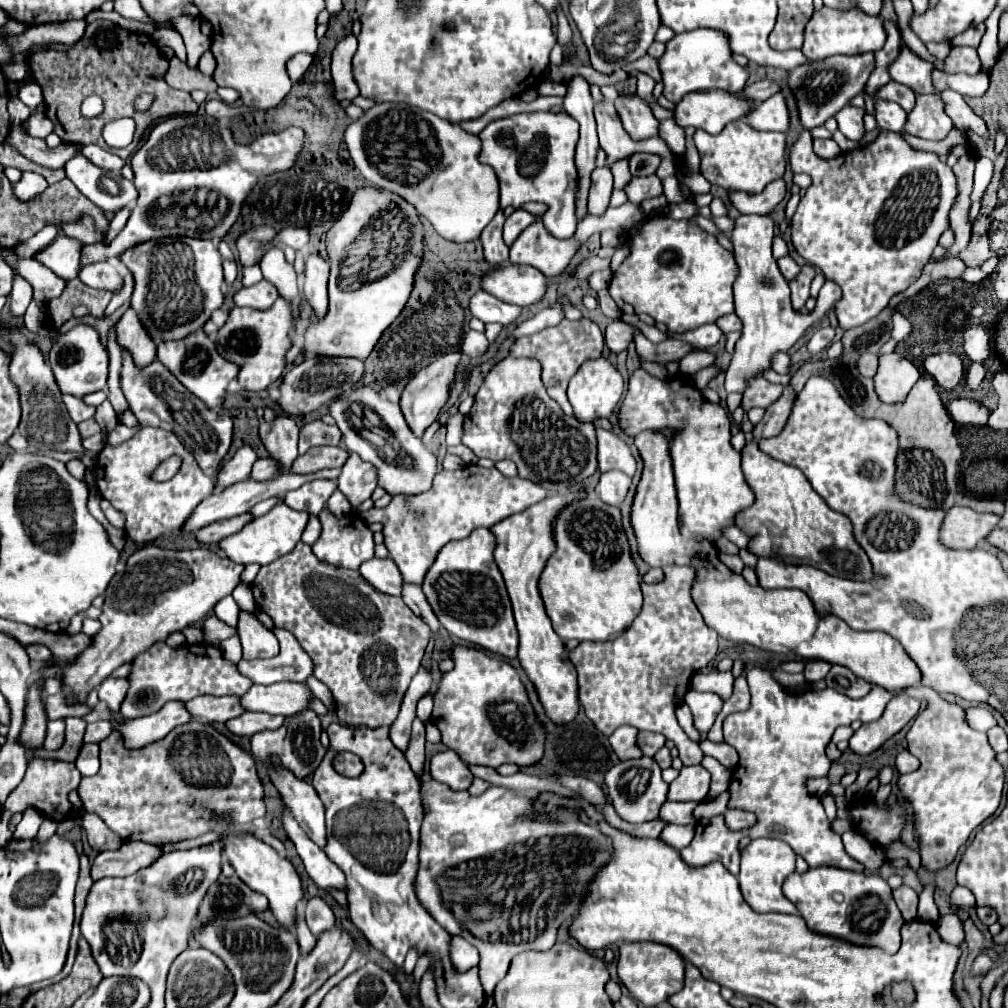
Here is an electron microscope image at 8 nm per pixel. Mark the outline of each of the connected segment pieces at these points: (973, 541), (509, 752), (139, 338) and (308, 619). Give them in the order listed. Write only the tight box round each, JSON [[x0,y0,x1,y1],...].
[[939,507,999,549],[431,645,545,767],[115,309,157,367],[251,543,431,727]]

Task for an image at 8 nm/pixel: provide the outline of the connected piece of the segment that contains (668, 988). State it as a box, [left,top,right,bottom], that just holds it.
[617,943,685,1007]

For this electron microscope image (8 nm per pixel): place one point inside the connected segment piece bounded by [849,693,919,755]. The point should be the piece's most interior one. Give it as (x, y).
(900, 710)

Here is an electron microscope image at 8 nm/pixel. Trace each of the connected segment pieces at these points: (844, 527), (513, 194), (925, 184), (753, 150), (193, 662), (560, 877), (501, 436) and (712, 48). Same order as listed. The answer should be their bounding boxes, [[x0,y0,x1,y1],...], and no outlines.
[[735,385,871,581],[479,111,579,239],[789,129,959,329],[693,121,787,195],[121,631,253,719],[413,781,609,997],[463,357,597,493],[659,29,747,103]]

